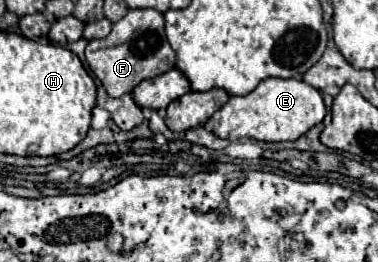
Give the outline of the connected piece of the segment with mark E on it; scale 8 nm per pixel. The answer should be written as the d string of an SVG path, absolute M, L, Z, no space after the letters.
M268 77L264 81L258 83L258 87L244 95L244 97L230 97L226 105L222 105L214 115L212 115L212 131L220 137L220 139L228 139L228 141L238 141L238 139L258 139L258 141L294 141L298 137L302 137L306 131L310 131L314 125L322 123L327 109L324 107L322 95L316 87L310 87L308 83L300 81L300 79L276 79L276 77Z

